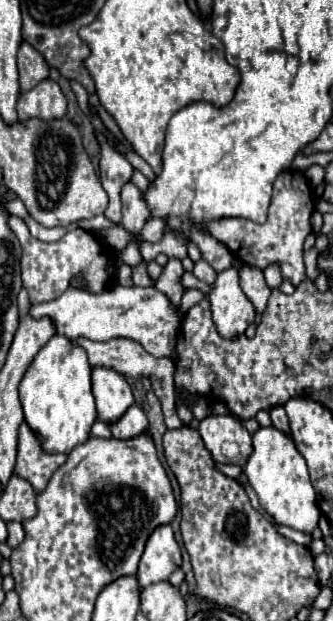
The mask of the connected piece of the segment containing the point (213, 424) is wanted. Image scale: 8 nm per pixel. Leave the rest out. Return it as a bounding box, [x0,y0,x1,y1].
[199,414,251,464]

